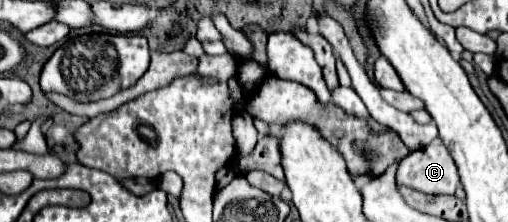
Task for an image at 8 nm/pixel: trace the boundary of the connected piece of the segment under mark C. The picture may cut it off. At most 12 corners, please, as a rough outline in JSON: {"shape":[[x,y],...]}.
{"shape":[[443,143],[407,155],[397,183],[429,195],[461,185]]}

